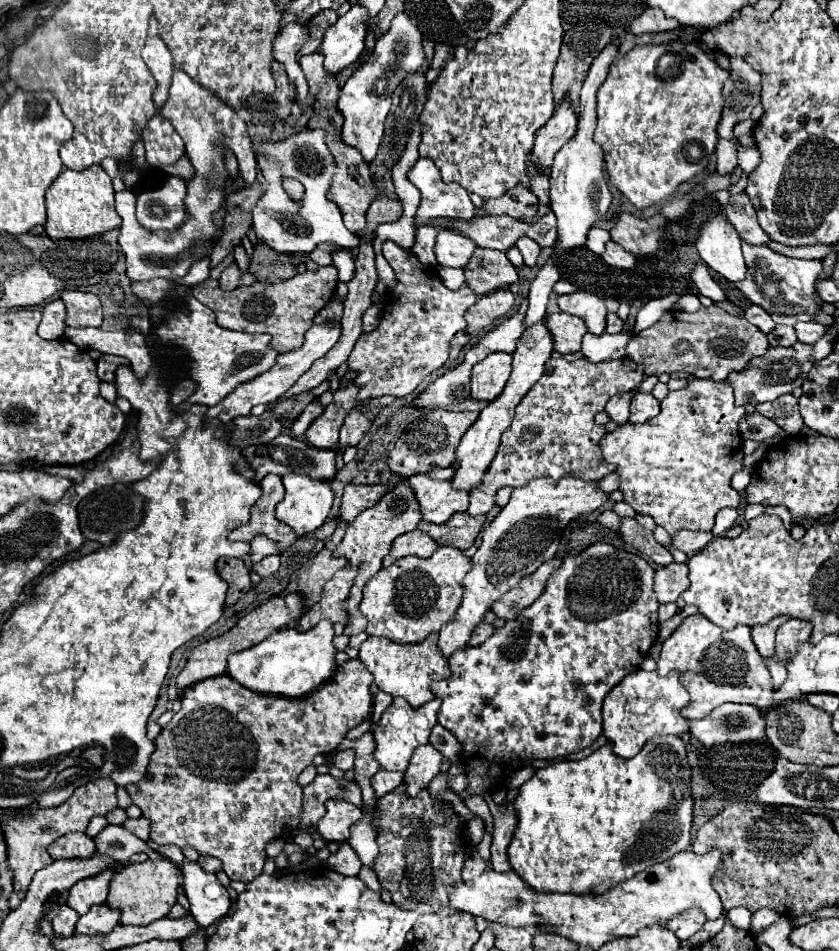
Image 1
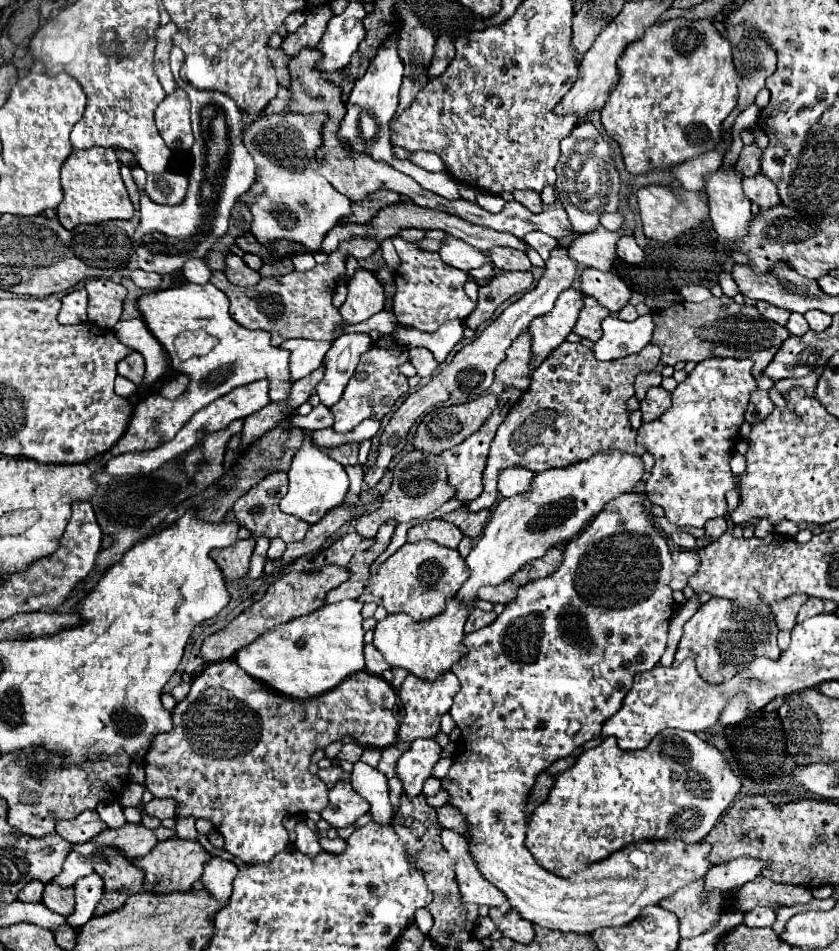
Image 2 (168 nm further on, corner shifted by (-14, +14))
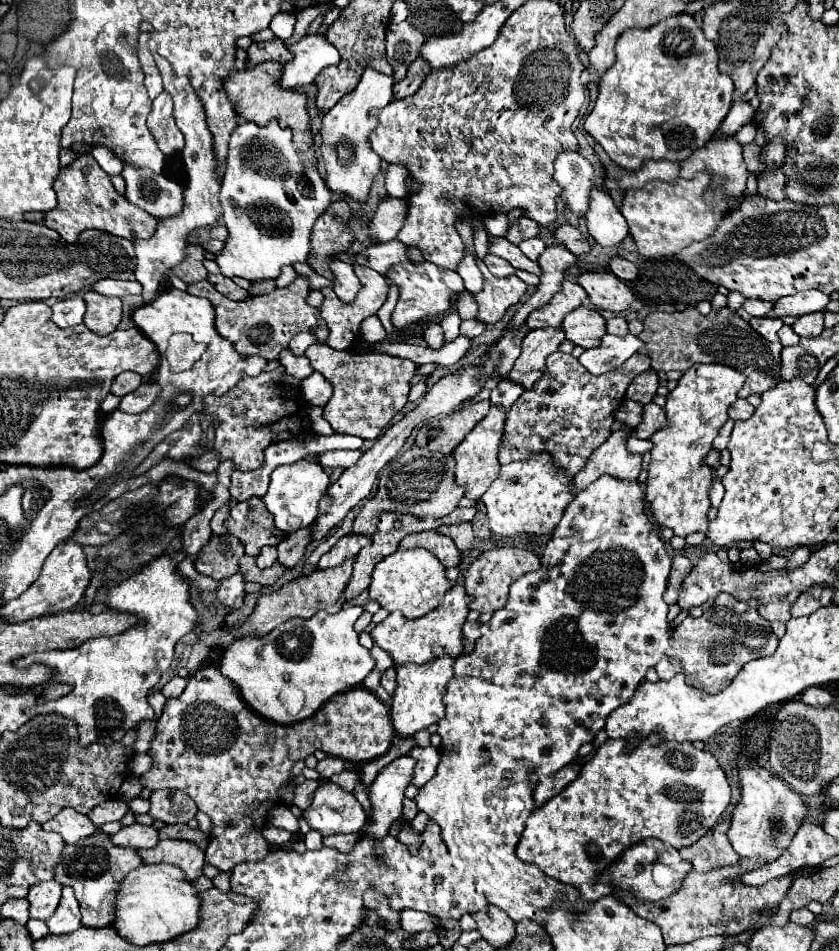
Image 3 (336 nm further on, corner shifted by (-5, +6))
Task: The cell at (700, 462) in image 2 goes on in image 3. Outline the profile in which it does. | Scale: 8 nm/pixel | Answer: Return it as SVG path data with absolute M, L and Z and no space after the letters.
M697 363L683 373L677 387L667 395L667 425L651 437L653 449L645 499L653 519L659 525L673 529L679 537L687 537L695 531L707 531L713 469L705 463L705 457L719 429L729 419L729 407L737 401L737 393L743 383L745 375L733 367Z

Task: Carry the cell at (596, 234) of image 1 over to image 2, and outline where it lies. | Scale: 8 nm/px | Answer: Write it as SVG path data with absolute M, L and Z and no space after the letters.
M604 213L600 217L600 223L610 231L618 231L624 225L624 217L620 213Z

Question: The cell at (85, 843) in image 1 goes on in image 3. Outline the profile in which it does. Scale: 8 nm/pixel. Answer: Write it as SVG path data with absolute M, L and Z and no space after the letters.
M69 807L63 809L61 813L57 813L47 823L43 823L43 829L59 833L67 845L73 845L79 839L91 837L97 831L97 827L93 825L93 821L87 815L77 813L75 809L69 809Z

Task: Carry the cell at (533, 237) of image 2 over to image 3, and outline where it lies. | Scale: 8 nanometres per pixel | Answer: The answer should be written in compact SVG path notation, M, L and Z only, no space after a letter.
M533 237L533 239L525 239L519 243L519 249L531 259L531 261L537 261L537 257L545 251L545 241L541 237Z

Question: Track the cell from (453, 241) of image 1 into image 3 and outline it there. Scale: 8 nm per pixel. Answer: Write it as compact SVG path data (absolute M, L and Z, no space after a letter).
M397 239L387 241L387 243L375 243L375 245L359 251L353 259L353 263L367 265L381 275L385 275L391 265L407 263L407 261L409 261L409 247Z

